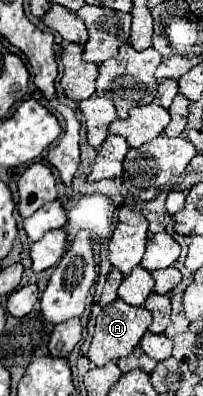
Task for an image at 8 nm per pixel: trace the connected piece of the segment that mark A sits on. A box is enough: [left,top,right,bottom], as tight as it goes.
[87,300,151,366]

